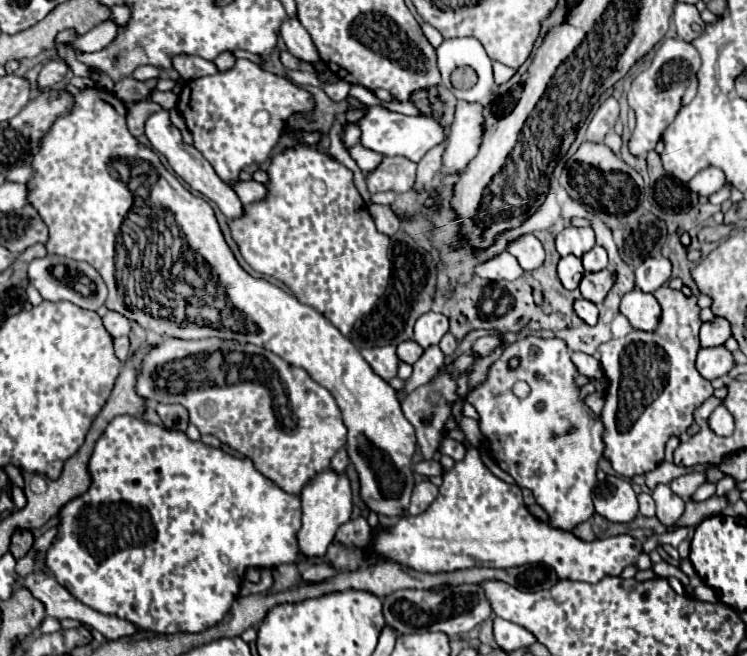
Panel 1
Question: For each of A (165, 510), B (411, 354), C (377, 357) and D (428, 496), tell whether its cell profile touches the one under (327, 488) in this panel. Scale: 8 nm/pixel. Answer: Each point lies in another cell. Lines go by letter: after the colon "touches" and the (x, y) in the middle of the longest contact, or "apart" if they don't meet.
A: touches (296, 538)
B: apart
C: apart
D: apart

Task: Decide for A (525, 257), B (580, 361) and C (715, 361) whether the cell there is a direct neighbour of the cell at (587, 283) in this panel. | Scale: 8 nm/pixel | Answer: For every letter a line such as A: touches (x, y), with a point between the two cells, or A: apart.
A: apart
B: apart
C: apart

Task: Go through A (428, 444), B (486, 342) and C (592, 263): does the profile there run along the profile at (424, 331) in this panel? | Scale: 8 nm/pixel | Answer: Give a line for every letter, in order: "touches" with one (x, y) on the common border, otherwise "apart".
A: apart
B: apart
C: apart

